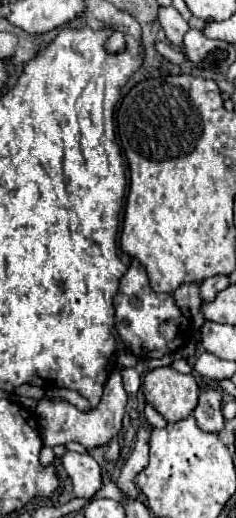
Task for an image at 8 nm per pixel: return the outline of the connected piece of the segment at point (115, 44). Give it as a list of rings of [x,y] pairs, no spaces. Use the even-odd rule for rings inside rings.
[[[116,31],[116,33],[114,33],[110,39],[108,39],[106,49],[108,49],[108,51],[112,51],[112,53],[122,51],[122,49],[126,47],[126,39],[128,39],[128,35],[126,35],[124,31]]]

